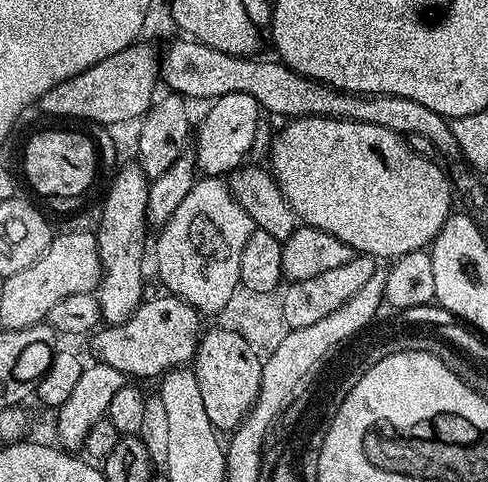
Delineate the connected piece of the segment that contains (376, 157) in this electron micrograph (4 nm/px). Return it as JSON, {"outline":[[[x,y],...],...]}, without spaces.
{"outline":[[[301,115],[284,123],[287,124],[280,131],[276,130],[274,132],[269,150],[269,160],[271,159],[269,170],[279,182],[281,193],[289,201],[289,205],[295,211],[296,216],[306,226],[316,227],[325,233],[333,233],[333,237],[345,241],[345,245],[349,245],[352,252],[360,255],[370,255],[376,261],[400,259],[405,253],[424,250],[435,240],[441,225],[445,225],[445,221],[452,215],[453,184],[448,172],[446,170],[442,171],[435,159],[426,159],[417,153],[413,153],[413,149],[407,144],[406,138],[393,133],[393,129],[381,129],[381,125],[365,125],[361,121],[349,121],[348,119],[327,119],[324,115]]]}

